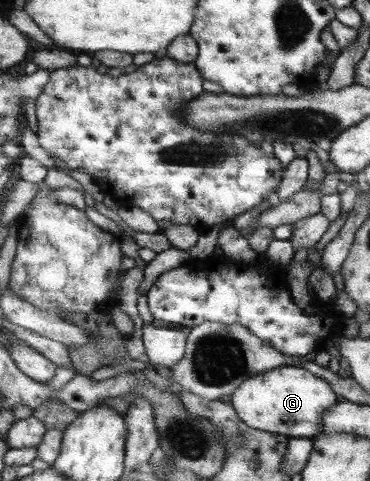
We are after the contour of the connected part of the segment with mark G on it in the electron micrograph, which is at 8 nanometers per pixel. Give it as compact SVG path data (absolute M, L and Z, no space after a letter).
M280 365L244 379L230 393L230 404L247 427L288 438L311 438L320 430L320 415L335 403L335 396L326 381L300 367Z

